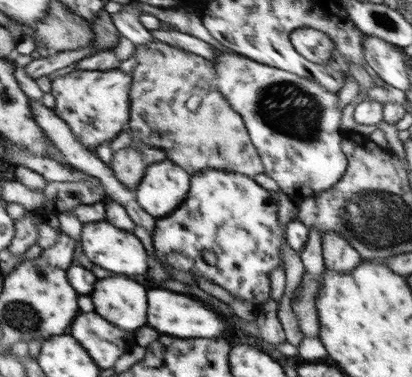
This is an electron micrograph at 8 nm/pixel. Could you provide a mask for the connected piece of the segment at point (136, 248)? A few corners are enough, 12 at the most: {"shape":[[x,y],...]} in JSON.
{"shape":[[104,220],[83,224],[92,264],[124,275],[148,273],[134,232]]}

